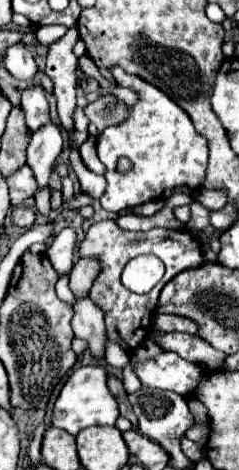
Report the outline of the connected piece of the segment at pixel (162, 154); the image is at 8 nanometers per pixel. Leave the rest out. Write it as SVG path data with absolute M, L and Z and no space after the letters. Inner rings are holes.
M118 65L112 67L110 73L120 87L130 87L138 91L140 101L132 107L132 115L124 123L104 129L104 133L98 137L98 157L108 167L108 187L100 197L102 207L106 211L118 213L136 203L168 199L176 191L194 193L188 189L200 189L208 165L208 142L196 133L184 109L180 109L164 91L140 79L138 75L126 73ZM120 157L132 161L132 169L128 173L118 171Z

